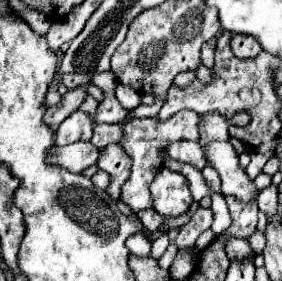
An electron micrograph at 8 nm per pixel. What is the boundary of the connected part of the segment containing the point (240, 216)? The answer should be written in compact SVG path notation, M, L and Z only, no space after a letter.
M226 196L230 214L232 214L232 226L228 228L230 236L238 236L238 238L248 238L250 234L254 234L256 230L256 222L258 222L258 208L254 206L244 206L242 202L236 202L236 198Z

